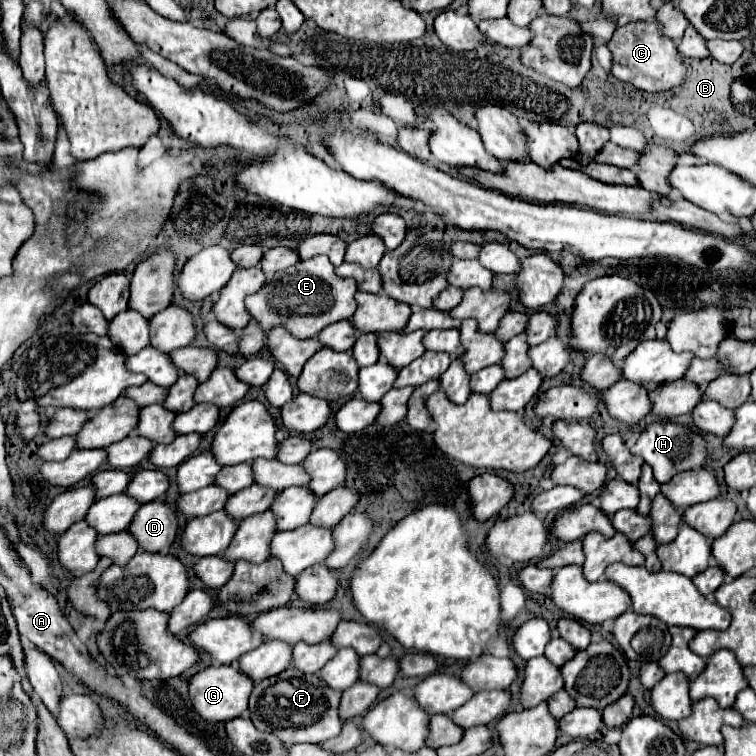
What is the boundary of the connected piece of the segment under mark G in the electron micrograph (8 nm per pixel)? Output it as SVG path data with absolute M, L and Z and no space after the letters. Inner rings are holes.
M217 665L217 667L207 667L199 673L195 673L189 679L189 699L193 703L195 713L201 715L201 719L219 723L219 721L231 721L247 711L247 699L251 695L251 679L247 679L239 669L231 665Z

